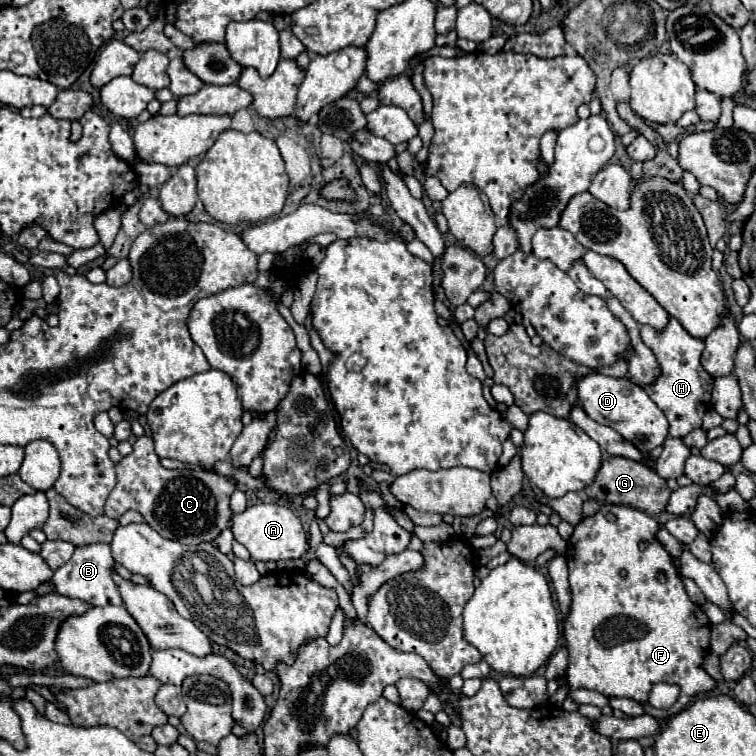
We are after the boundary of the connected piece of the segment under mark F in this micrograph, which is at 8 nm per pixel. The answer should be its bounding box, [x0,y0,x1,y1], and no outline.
[563,504,717,720]

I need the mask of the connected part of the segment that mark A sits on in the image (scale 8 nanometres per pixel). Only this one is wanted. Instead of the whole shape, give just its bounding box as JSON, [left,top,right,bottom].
[231,504,309,560]

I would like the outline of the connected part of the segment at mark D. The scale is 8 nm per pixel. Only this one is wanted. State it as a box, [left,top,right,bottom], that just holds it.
[577,374,669,452]

